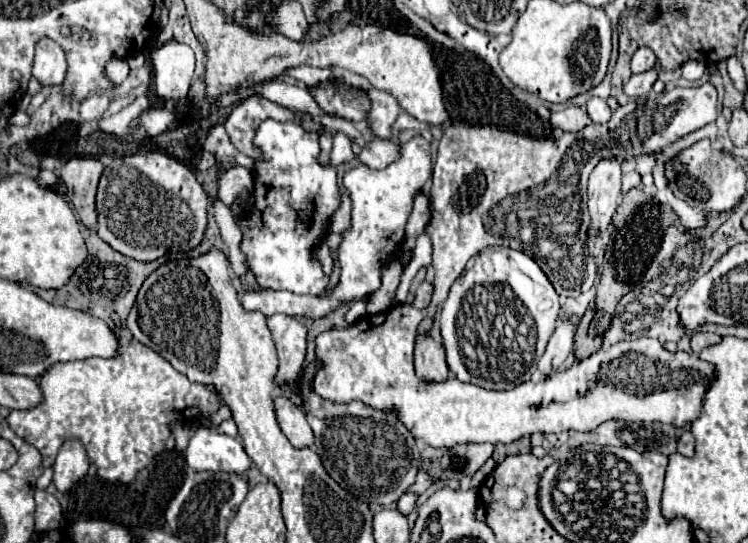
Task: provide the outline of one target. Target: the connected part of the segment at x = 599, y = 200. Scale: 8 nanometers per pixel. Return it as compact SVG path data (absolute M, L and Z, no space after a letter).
M601 159L589 177L589 213L593 227L603 231L621 201L621 161Z

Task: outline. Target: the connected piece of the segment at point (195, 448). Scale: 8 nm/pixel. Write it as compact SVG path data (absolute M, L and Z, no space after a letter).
M209 427L193 431L185 449L185 461L195 471L233 471L239 475L245 475L251 465L249 455L237 439Z

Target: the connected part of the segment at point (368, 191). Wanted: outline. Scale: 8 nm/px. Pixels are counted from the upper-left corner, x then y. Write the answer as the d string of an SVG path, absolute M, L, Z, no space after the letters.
M421 135L413 137L409 143L401 145L401 159L391 163L387 169L377 171L367 165L357 165L343 177L343 187L351 197L351 227L341 235L341 245L337 249L337 261L341 267L339 283L327 295L293 295L291 291L273 289L249 289L239 301L247 311L261 311L271 317L283 313L299 319L323 319L337 311L349 301L369 297L381 287L383 269L397 259L401 253L401 243L405 237L405 225L413 209L413 197L431 177L431 145Z

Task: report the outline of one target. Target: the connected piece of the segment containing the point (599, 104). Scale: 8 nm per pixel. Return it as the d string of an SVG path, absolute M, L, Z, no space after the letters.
M591 97L591 99L587 101L587 113L589 113L589 117L591 117L595 123L607 123L607 121L611 119L611 109L609 109L609 105L607 105L603 99L599 99L599 97Z

